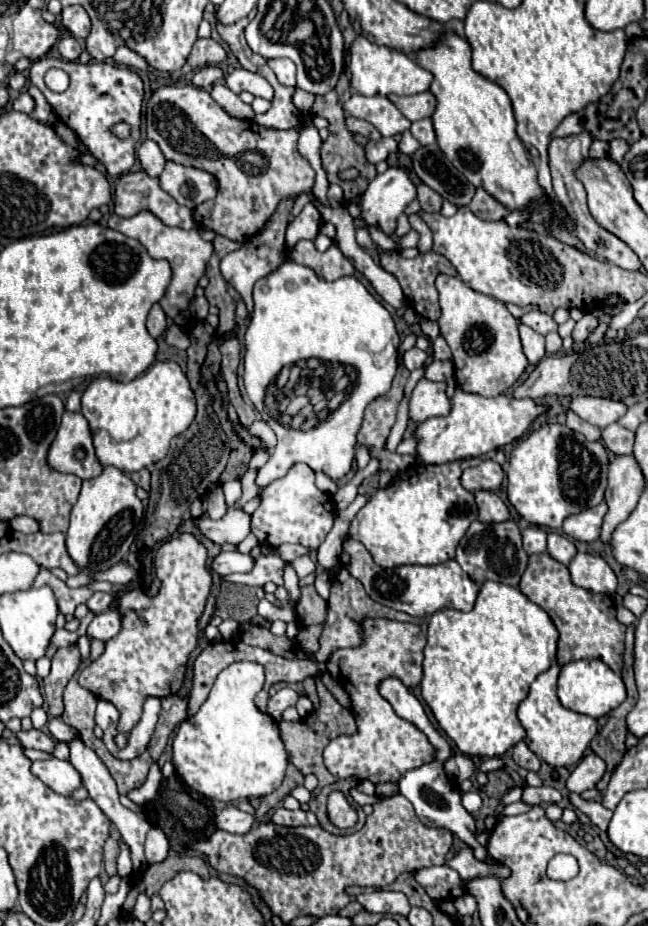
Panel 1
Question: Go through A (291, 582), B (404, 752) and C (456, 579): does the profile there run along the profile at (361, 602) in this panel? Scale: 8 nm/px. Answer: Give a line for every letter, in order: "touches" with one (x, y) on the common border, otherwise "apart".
A: apart
B: touches (361, 630)
C: touches (372, 597)

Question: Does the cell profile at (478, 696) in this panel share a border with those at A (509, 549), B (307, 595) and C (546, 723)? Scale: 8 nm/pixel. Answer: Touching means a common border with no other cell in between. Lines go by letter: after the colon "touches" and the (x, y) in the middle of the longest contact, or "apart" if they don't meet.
A: touches (501, 582)
B: apart
C: touches (524, 699)

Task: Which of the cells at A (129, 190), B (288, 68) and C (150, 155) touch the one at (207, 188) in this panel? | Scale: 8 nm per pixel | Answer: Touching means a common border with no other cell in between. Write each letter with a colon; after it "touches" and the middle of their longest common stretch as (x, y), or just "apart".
A: touches (172, 196)
B: apart
C: touches (163, 169)

